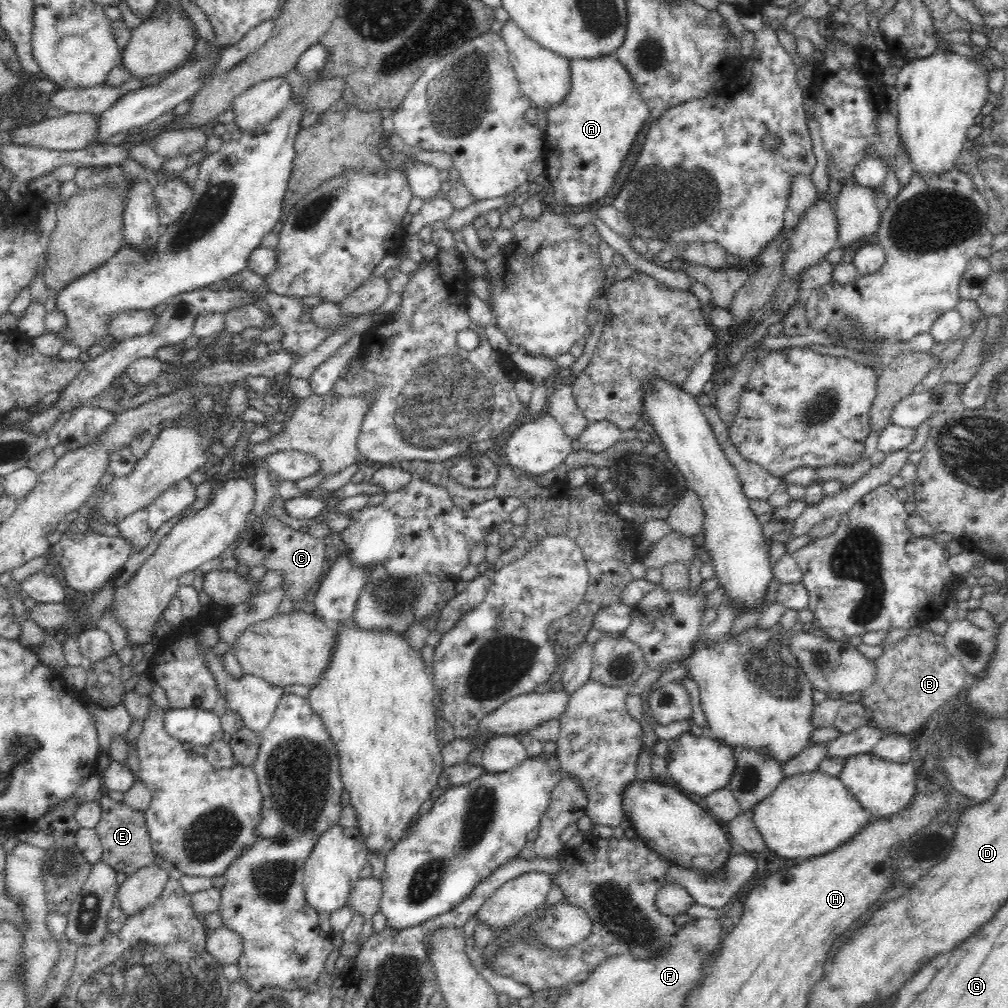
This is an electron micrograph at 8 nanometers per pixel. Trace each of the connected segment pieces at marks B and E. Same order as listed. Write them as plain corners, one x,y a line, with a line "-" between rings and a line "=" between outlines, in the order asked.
924,629
919,635
906,635
892,645
885,645
882,655
875,663
877,677
872,686
861,690
859,702
867,707
871,726
887,733
913,735
913,731
925,724
932,712
936,712
942,704
950,703
968,684
969,672
958,658
948,652
944,637
928,629
=
102,793
97,801
101,808
101,818
94,830
103,849
101,861
108,864
116,873
124,873
126,876
136,874
140,868
154,866
156,855
145,824
145,812
133,810
123,801
113,801
107,793

